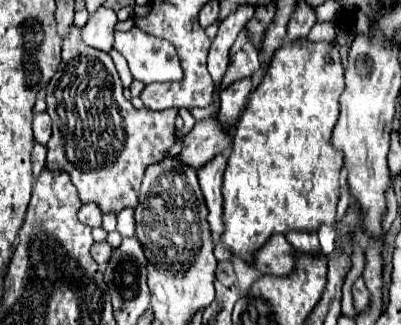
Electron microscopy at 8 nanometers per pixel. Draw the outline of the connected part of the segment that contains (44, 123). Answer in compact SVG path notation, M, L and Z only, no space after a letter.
M45 111L35 115L33 133L35 133L35 141L37 141L39 145L47 145L49 137L51 137L51 117L49 117Z

